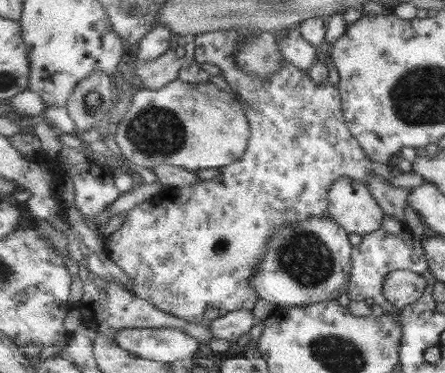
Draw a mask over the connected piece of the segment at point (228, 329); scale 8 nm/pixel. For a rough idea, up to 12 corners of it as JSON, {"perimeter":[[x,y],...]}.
{"perimeter":[[252,310],[207,319],[216,339],[238,341],[258,320]]}

